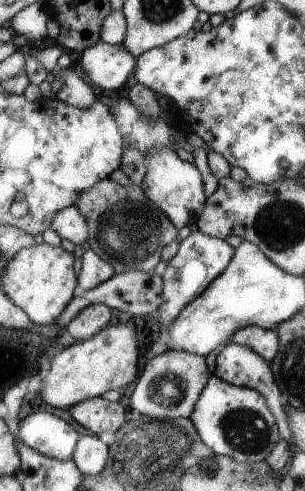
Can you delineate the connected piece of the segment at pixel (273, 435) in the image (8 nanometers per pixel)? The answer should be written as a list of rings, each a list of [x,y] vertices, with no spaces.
[[[214,373],[208,378],[189,418],[193,420],[200,439],[209,448],[218,455],[232,457],[238,463],[265,461],[280,441],[276,420],[265,396],[253,388],[226,383]]]

